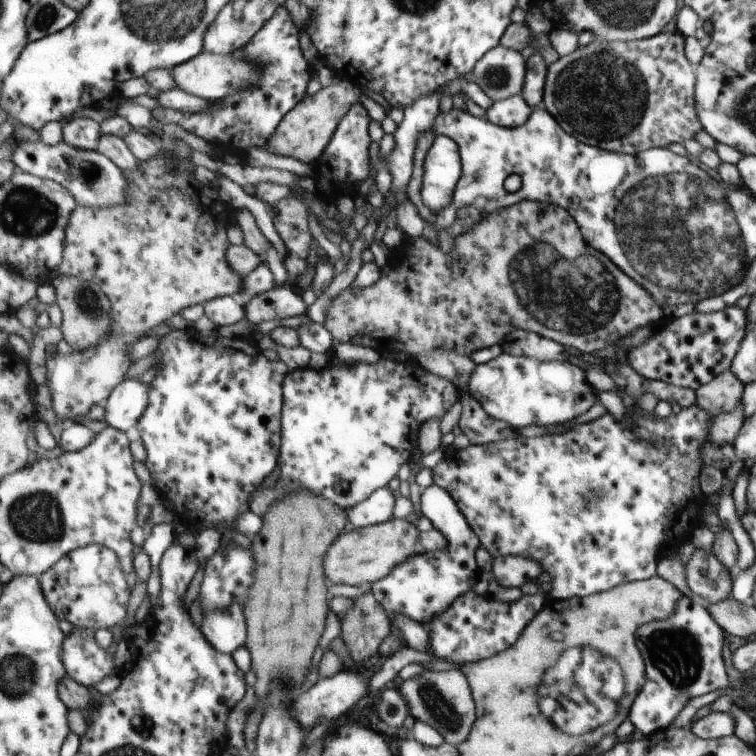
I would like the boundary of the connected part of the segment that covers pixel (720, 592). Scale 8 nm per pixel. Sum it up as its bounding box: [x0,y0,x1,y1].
[684,549,732,605]

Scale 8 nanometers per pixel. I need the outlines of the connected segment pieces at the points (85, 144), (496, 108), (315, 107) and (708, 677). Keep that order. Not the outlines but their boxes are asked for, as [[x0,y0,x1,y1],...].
[[63,118,102,151],[484,95,529,128],[267,80,360,164],[627,594,732,736]]

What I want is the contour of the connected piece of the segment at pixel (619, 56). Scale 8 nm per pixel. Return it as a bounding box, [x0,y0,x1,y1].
[541,32,702,155]

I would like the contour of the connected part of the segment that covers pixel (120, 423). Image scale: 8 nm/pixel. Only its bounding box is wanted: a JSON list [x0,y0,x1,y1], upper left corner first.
[105,378,150,432]

